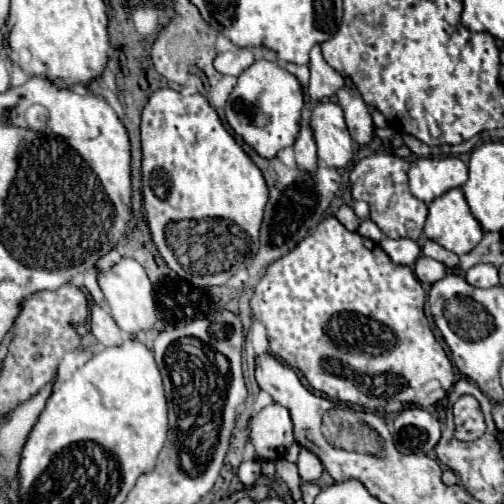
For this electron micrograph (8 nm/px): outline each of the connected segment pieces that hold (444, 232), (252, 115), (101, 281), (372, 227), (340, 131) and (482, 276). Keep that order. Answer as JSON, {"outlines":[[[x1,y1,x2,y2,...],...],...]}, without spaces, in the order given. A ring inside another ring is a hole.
{"outlines":[[[450,189,448,193,440,195,438,199,434,199,430,205,428,205,430,213,428,213,428,219,426,219,426,225,424,225,424,235,432,241,436,241,438,245,442,245,444,249,448,251,454,251,456,255,464,255,464,253,470,253,480,241,482,241,482,225,478,223,478,219,474,219,468,203,466,203,466,197,462,195,460,189]],[[258,59,250,69,246,69,230,93,230,99,226,103,226,119,230,127,252,145,256,153,260,153,266,159,276,157,276,153,284,147,290,147,296,141,296,135,300,131,300,113,304,107,302,87,298,79,288,73,282,65]],[[122,257,108,271,98,275,98,285,110,305,114,321,118,323,118,327,122,331,138,333,138,331,152,329,152,325,156,323,156,305,152,299,152,283,150,283,144,267,136,259]],[[366,219,366,221,362,221,360,223,360,227,358,227,358,233,362,235,362,237,368,237,370,241,374,241,374,243,380,243,382,241,382,231,376,227,376,223,372,223,370,219]],[[330,101,318,103,312,111,310,125,318,145,318,159,328,167,346,167,352,159,354,147,340,105]],[[480,263,474,265,472,269,468,269,466,273,466,281,474,287,494,287,498,285,498,269,490,263]]]}

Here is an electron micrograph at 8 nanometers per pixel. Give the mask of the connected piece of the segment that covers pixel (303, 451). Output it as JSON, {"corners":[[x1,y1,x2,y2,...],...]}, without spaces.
{"corners":[[300,447,300,455,298,455,296,465,298,465,300,477,302,477,304,481,314,483,314,481,318,481,320,475,322,475,322,463,320,463,320,459,318,459,312,451,308,451,306,447]]}

